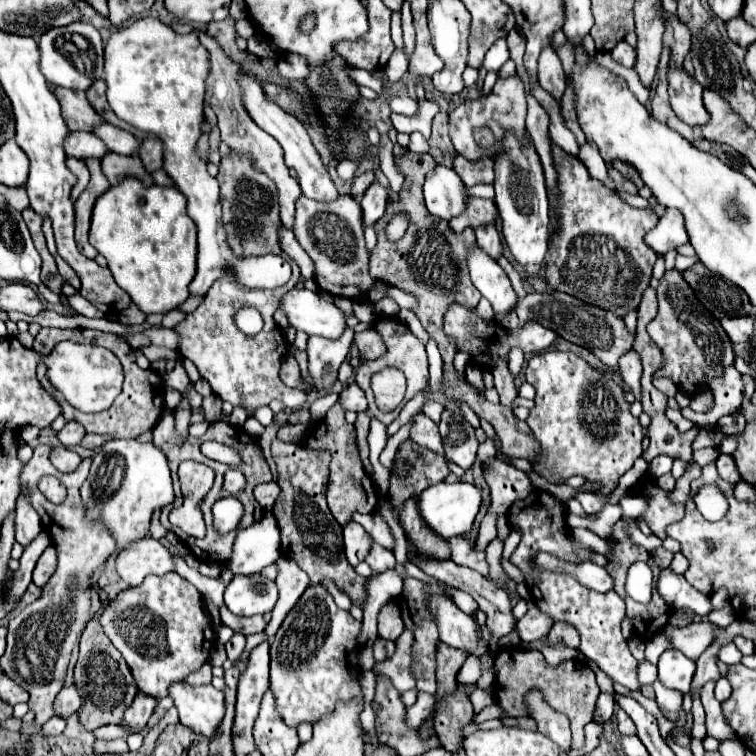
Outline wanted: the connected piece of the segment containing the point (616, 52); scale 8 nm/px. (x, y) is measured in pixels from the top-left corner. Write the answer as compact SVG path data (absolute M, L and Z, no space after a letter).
M621 41L621 43L611 51L611 55L613 55L613 59L615 59L617 63L621 63L623 67L633 67L633 65L635 65L635 57L637 57L635 47L631 47L627 41Z

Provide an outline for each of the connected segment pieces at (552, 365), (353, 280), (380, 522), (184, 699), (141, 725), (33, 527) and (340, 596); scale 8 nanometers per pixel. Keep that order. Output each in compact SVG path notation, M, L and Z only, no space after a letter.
M565 351L533 355L527 363L525 379L535 387L535 405L525 419L535 441L541 445L539 459L531 461L535 473L551 483L581 475L589 483L601 483L609 491L615 489L619 477L643 453L643 427L629 413L623 387L611 373L601 373L583 357Z
M301 195L301 199L297 199L295 203L293 233L299 245L307 251L307 255L315 263L313 279L321 291L349 299L361 299L361 295L369 291L373 277L369 275L369 265L367 265L369 255L363 239L361 207L353 197L341 195L333 203L317 203Z
M377 511L373 515L353 515L353 521L361 523L365 527L365 531L371 533L371 537L375 539L375 543L379 543L381 547L393 551L393 547L395 547L393 533L391 533L389 525L385 523L385 519Z
M173 683L171 697L179 711L179 721L201 737L213 739L225 717L225 693L213 685L189 687Z
M137 693L133 705L125 711L123 715L123 723L121 723L121 729L125 731L125 735L131 735L131 733L139 733L145 729L151 713L153 713L153 707L155 707L155 699L149 699L147 695L141 695Z
M27 495L17 497L17 511L15 511L15 539L25 545L35 539L35 535L41 533L41 517L33 509Z
M326 579L322 581L321 584L333 596L334 601L339 609L346 611L350 610L352 602L345 592L342 592L331 580Z

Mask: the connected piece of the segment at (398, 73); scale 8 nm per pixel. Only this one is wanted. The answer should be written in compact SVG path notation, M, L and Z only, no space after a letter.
M395 49L389 63L385 65L385 75L387 75L389 87L393 87L403 77L405 71L407 71L407 57L403 55L401 49Z

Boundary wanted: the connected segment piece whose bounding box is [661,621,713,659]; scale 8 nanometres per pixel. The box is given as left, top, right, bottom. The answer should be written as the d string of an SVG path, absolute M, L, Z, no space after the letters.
M709 621L691 623L689 627L681 627L681 629L673 629L667 625L661 633L665 633L669 637L671 647L681 649L691 659L697 659L703 653L705 645L709 645L709 641L713 639Z

